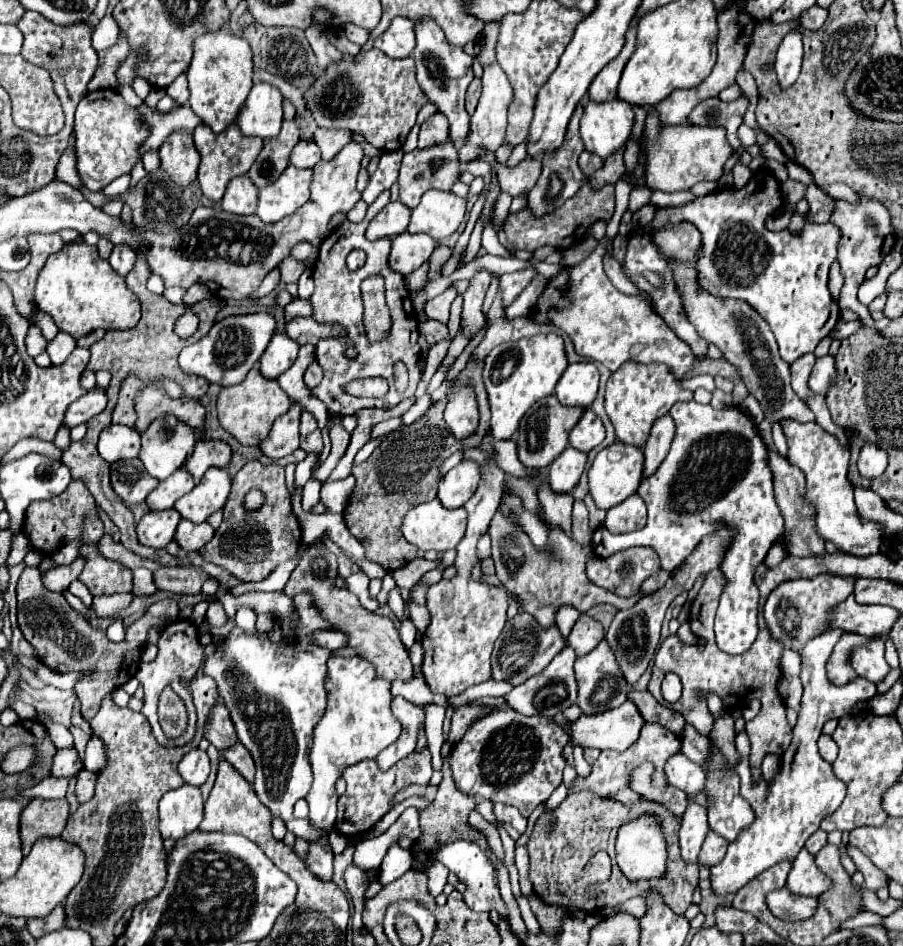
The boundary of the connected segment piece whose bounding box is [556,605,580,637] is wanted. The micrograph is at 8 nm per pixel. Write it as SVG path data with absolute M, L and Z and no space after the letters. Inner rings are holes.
M562 607L560 611L558 611L558 617L556 617L556 625L558 625L558 629L562 631L562 637L566 637L570 631L572 631L572 627L574 627L574 623L576 623L576 617L578 617L580 613L574 609L574 607Z

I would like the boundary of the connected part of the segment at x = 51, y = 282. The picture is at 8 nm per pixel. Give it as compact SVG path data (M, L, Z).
M68 243L46 261L36 281L36 305L42 313L54 319L60 331L70 333L74 339L80 339L100 327L108 331L110 329L132 329L140 321L140 305L138 301L134 301L134 295L130 293L130 289L126 289L124 277L118 277L118 273L110 269L110 263L98 257L96 247L90 247L86 243Z

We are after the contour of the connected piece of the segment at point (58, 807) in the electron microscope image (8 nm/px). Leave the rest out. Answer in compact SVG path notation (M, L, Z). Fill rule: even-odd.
M34 799L22 813L20 835L22 835L22 853L28 855L32 845L42 837L58 837L68 821L68 803L66 799L44 801Z

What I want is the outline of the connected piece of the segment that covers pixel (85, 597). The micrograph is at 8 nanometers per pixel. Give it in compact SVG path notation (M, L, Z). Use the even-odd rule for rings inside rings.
M74 581L70 587L68 587L72 594L77 596L84 604L90 605L93 600L91 593L80 583L80 581Z

